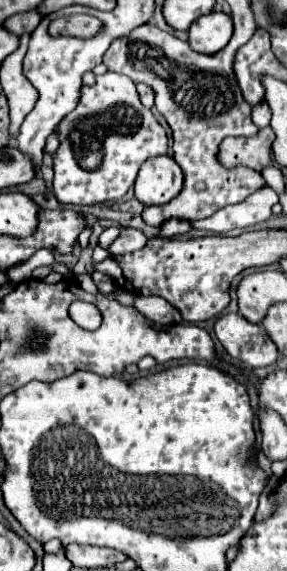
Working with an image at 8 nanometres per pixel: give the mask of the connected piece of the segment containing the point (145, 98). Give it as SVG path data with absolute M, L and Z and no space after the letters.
M140 82L136 88L138 88L138 94L140 94L142 104L144 104L146 108L152 108L152 106L154 106L154 90L152 90L150 86L142 84L142 82Z

